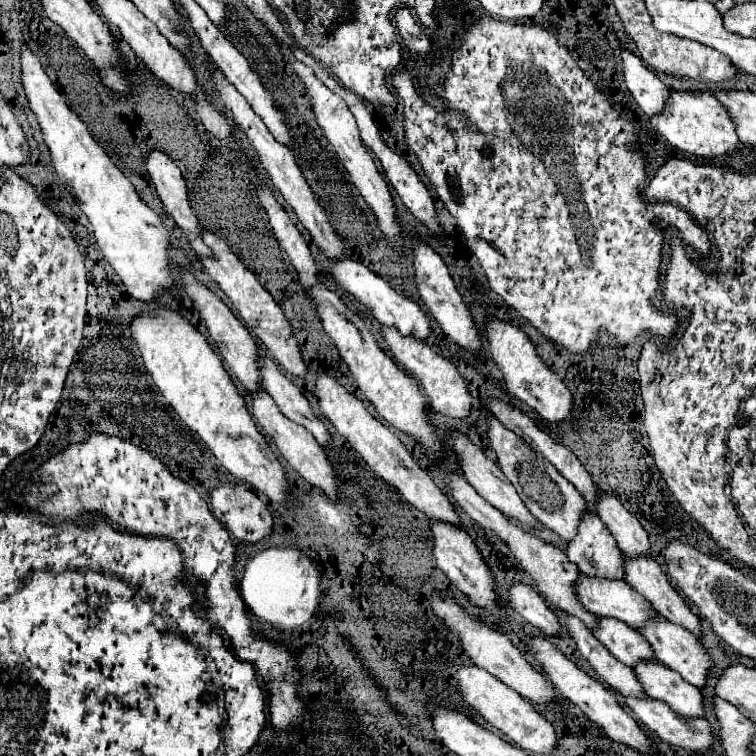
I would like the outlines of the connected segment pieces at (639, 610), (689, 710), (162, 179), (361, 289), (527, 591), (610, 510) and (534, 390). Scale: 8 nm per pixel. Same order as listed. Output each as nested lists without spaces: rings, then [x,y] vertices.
[[[580,575],[576,591],[578,591],[580,603],[588,611],[592,611],[600,617],[618,619],[618,621],[626,623],[628,627],[632,627],[634,631],[640,631],[650,619],[660,617],[660,613],[642,595],[638,595],[626,581],[608,581],[608,579],[596,579],[596,577],[588,577],[588,575]]]
[[[654,661],[638,663],[634,673],[650,697],[666,703],[678,715],[686,719],[706,719],[704,695],[698,687],[686,683],[676,671]]]
[[[152,151],[148,155],[146,169],[156,185],[156,191],[164,203],[166,213],[174,217],[176,225],[184,231],[190,243],[194,243],[192,249],[198,253],[198,257],[212,257],[212,251],[206,245],[202,245],[202,225],[190,209],[186,181],[180,169],[174,165],[174,161],[166,153]]]
[[[340,259],[340,261],[332,263],[332,277],[346,291],[352,291],[352,295],[358,297],[358,301],[370,309],[370,313],[378,319],[378,323],[398,329],[404,337],[414,337],[418,341],[428,339],[428,335],[430,335],[430,317],[426,315],[426,311],[422,311],[420,305],[414,303],[412,299],[396,293],[382,277],[374,275],[362,263],[356,263],[352,259]]]
[[[524,583],[512,585],[508,589],[508,605],[522,615],[528,623],[540,629],[546,637],[558,637],[562,631],[562,625],[556,617],[556,613],[546,605],[546,601],[540,597],[540,593]]]
[[[602,493],[598,499],[598,515],[618,541],[620,551],[626,557],[652,557],[650,539],[638,519],[624,509],[624,505],[612,495]]]
[[[488,317],[488,321],[486,321],[486,331],[488,331],[488,343],[490,343],[490,357],[502,369],[508,391],[512,395],[516,395],[520,401],[524,401],[528,407],[532,407],[546,421],[558,423],[558,425],[564,423],[574,409],[572,393],[566,387],[566,383],[556,373],[552,373],[546,367],[546,363],[538,357],[528,335],[524,331],[520,331],[518,327],[512,327],[512,325],[492,319],[492,317]]]

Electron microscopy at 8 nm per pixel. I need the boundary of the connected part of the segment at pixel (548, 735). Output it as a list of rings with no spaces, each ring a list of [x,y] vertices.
[[[462,667],[456,679],[460,683],[464,701],[472,705],[500,733],[510,737],[512,743],[516,743],[520,749],[532,755],[552,755],[554,753],[556,749],[554,725],[544,715],[540,715],[526,699],[522,699],[516,691],[512,691],[510,687],[506,687],[502,681],[498,681],[486,669],[480,669],[480,667]]]

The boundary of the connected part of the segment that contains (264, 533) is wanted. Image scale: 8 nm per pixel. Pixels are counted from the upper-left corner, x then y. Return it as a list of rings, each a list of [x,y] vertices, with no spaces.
[[[224,483],[220,487],[216,487],[210,495],[212,499],[212,515],[240,541],[244,543],[256,543],[262,541],[264,537],[268,537],[272,533],[272,513],[268,509],[268,505],[264,501],[260,501],[260,497],[256,493],[252,493],[244,483]]]

